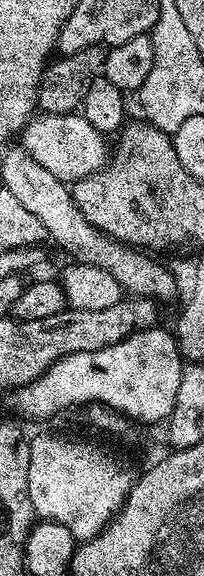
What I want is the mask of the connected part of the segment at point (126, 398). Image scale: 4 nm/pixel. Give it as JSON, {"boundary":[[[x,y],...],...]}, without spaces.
{"boundary":[[[162,327],[139,329],[127,339],[99,351],[79,351],[59,359],[39,379],[30,385],[16,390],[17,405],[29,417],[53,417],[72,405],[88,407],[94,403],[105,405],[116,413],[123,413],[130,422],[150,423],[164,421],[175,407],[175,395],[179,395],[179,379],[183,368],[183,354],[177,344],[177,338]]]}

